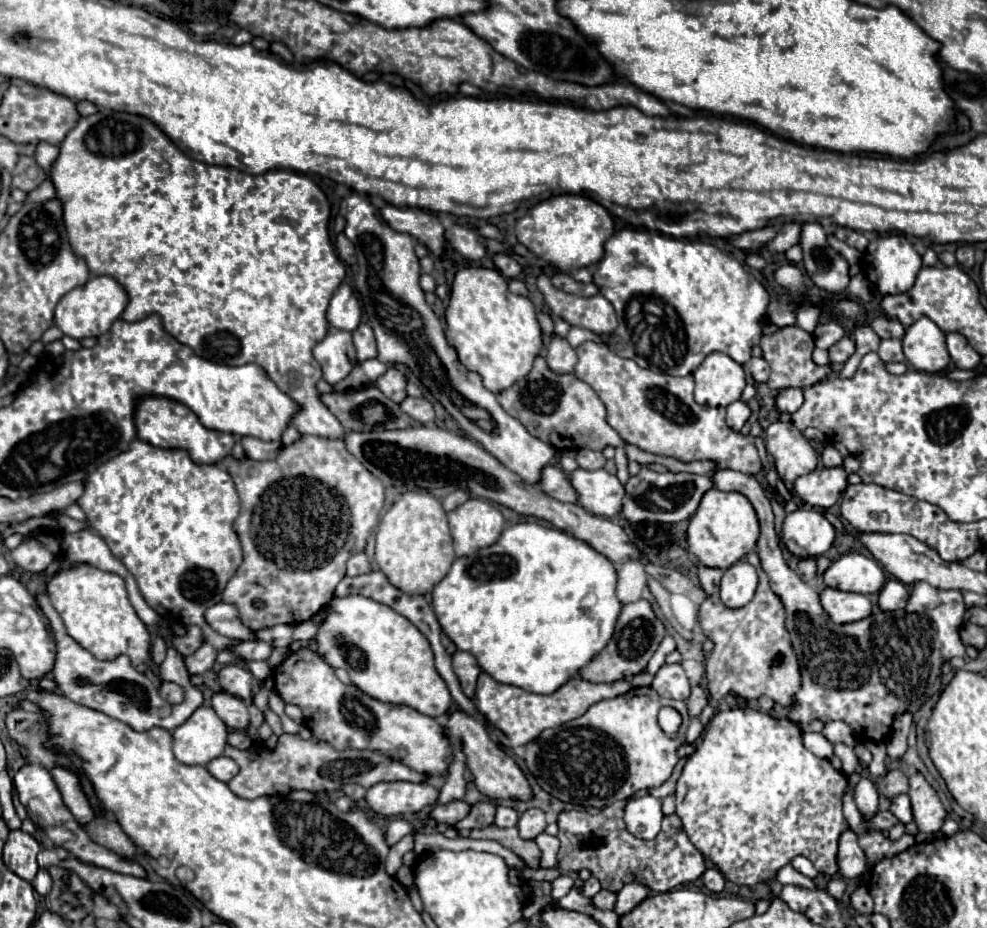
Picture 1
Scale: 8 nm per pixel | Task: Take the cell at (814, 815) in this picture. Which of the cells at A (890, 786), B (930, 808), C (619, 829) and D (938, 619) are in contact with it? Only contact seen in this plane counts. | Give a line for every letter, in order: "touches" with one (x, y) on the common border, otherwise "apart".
A: apart
B: apart
C: touches (689, 839)
D: touches (796, 723)

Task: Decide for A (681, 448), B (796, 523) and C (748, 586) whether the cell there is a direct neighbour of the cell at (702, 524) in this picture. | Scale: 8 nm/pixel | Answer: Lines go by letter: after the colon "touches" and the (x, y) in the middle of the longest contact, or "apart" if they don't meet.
A: apart
B: apart
C: touches (732, 565)

